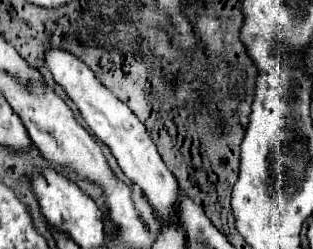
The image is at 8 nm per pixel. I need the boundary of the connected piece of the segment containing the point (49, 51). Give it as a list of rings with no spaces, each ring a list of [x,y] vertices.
[[[46,48],[46,66],[52,72],[54,80],[62,86],[66,96],[76,104],[84,122],[90,126],[90,130],[110,148],[122,172],[136,186],[142,188],[142,192],[146,194],[146,198],[150,200],[158,216],[160,218],[166,216],[166,220],[172,218],[174,208],[178,204],[178,194],[180,194],[178,182],[162,162],[156,150],[156,144],[148,136],[144,124],[134,116],[134,112],[124,102],[120,102],[106,86],[100,84],[100,80],[86,64],[82,64],[82,60],[78,60],[76,56],[70,56],[70,52],[66,52],[64,48]]]

